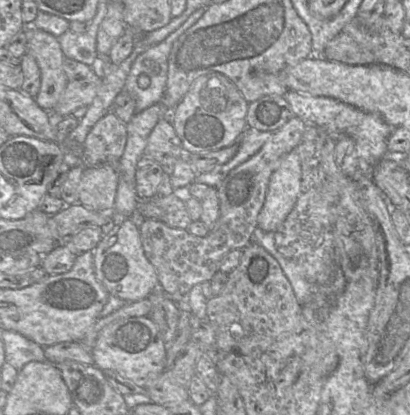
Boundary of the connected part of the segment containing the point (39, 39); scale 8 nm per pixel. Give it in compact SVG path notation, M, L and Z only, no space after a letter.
M26 26L25 33L28 53L40 69L41 86L34 99L42 109L53 113L69 82L63 70L66 57L56 36L34 26Z

